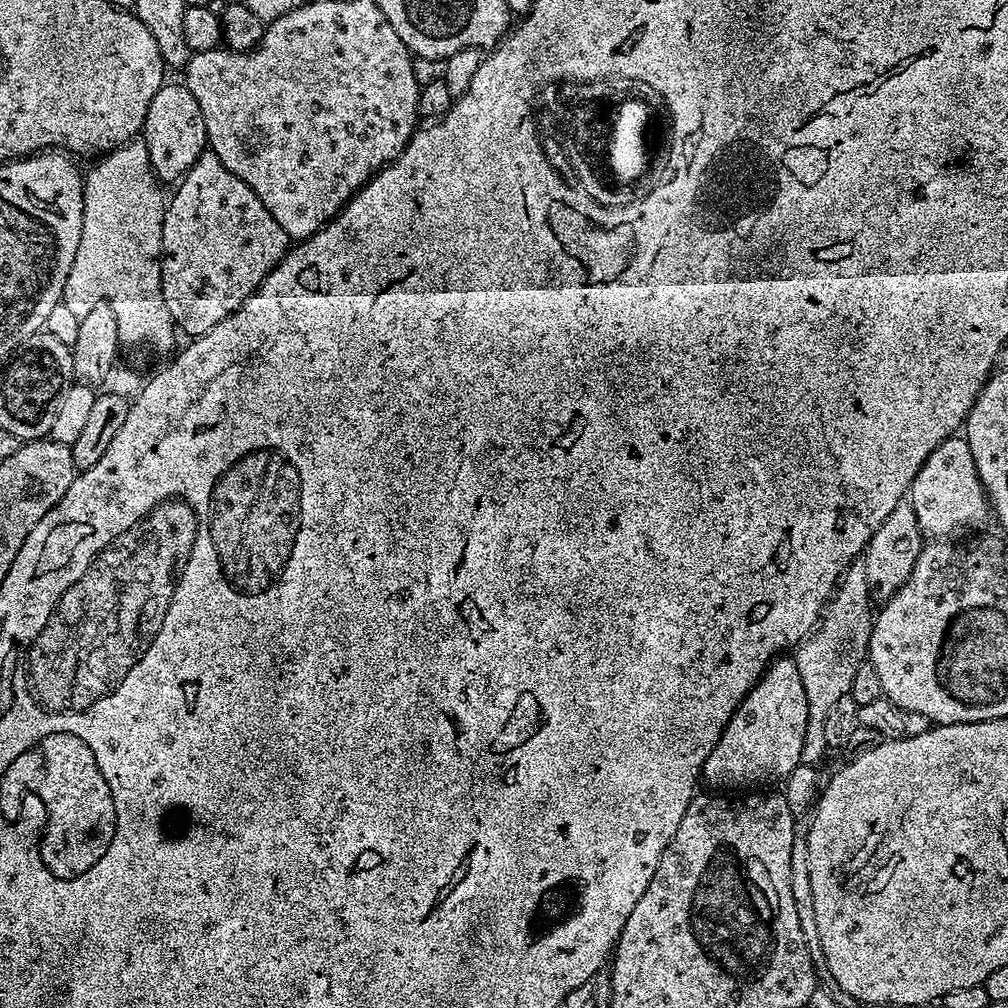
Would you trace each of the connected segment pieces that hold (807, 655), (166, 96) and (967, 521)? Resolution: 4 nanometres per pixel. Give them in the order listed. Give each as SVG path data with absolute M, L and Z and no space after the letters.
M857 562L850 565L847 572L841 576L816 631L794 652L798 674L802 674L802 686L806 686L808 707L801 764L819 765L820 759L829 751L826 746L826 714L829 713L830 706L838 702L838 698L848 695L850 682L854 682L858 666L865 663L873 619L874 601L866 586L866 570L863 563Z
M165 82L158 94L154 94L154 102L150 102L150 110L146 110L142 138L148 147L157 180L179 181L188 173L190 166L194 166L196 159L208 148L208 135L206 118L202 118L202 106L198 106L198 98L190 94L187 84Z
M959 435L952 436L949 440L943 440L930 458L918 470L910 489L910 503L914 514L918 518L920 531L928 538L956 538L959 532L967 533L969 530L980 530L984 523L990 520L990 505L988 493L985 492L982 482L978 478L978 466L974 464L974 454L970 454L970 446L967 440Z

